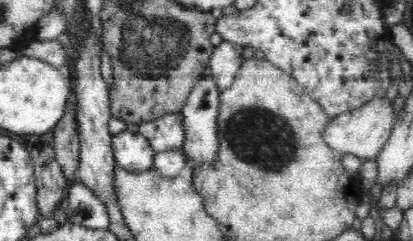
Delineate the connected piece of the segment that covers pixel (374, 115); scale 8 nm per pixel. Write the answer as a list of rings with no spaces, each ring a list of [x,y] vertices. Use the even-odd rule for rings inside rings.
[[[385,96],[375,98],[370,103],[363,104],[361,108],[356,109],[354,112],[347,112],[333,117],[331,124],[324,129],[325,145],[328,145],[329,149],[333,149],[339,158],[345,157],[349,153],[359,157],[362,163],[375,161],[391,136],[395,118],[393,104]]]

